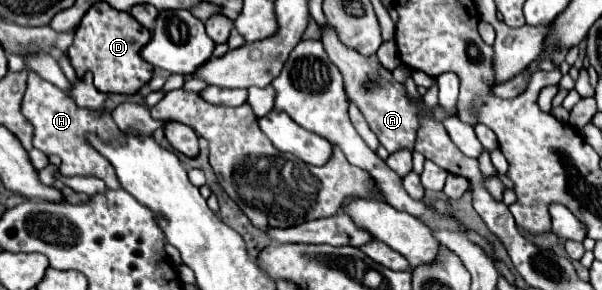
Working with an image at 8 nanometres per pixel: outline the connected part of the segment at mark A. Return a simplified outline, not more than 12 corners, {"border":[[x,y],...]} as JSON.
{"border":[[322,44],[348,98],[390,152],[414,152],[420,108],[376,56]]}

